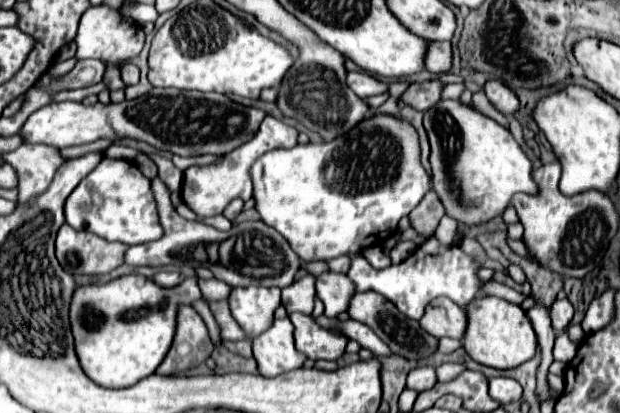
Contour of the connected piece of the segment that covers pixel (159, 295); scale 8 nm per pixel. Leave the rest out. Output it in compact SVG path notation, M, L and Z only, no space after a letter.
M124 275L102 285L76 287L70 303L70 323L76 353L84 373L102 387L122 389L152 375L166 357L180 305L202 299L198 277L186 277L176 287L160 287L144 275Z

